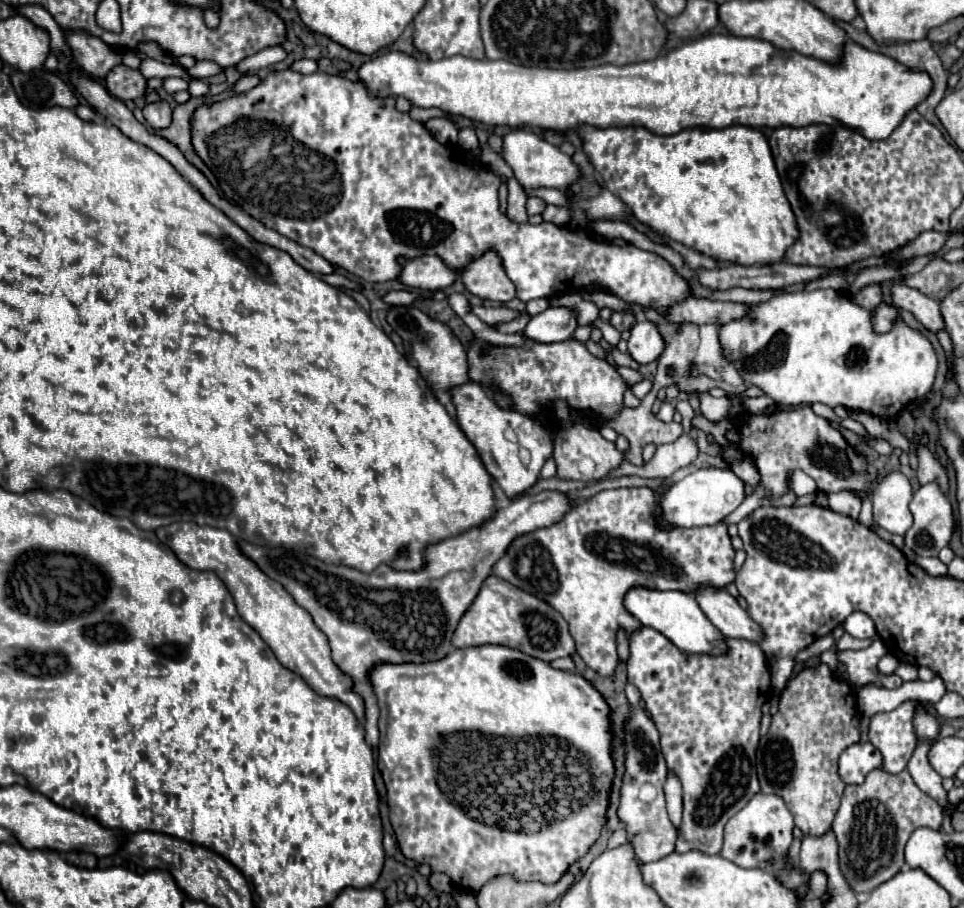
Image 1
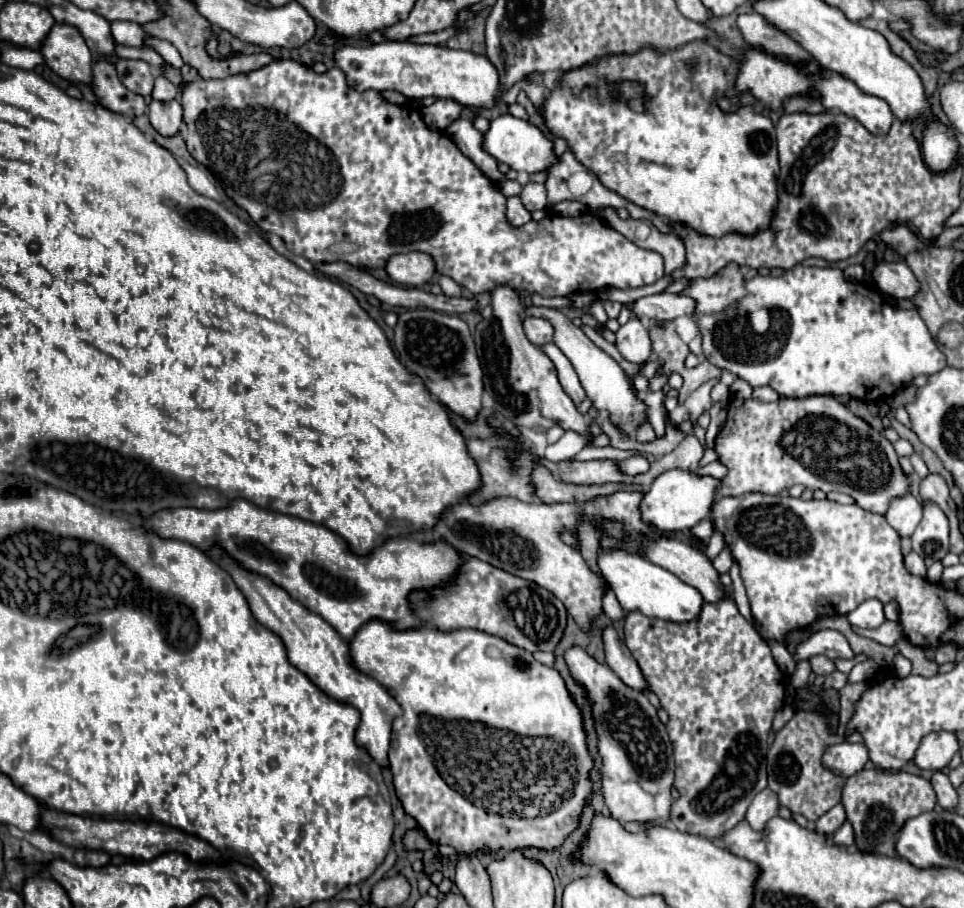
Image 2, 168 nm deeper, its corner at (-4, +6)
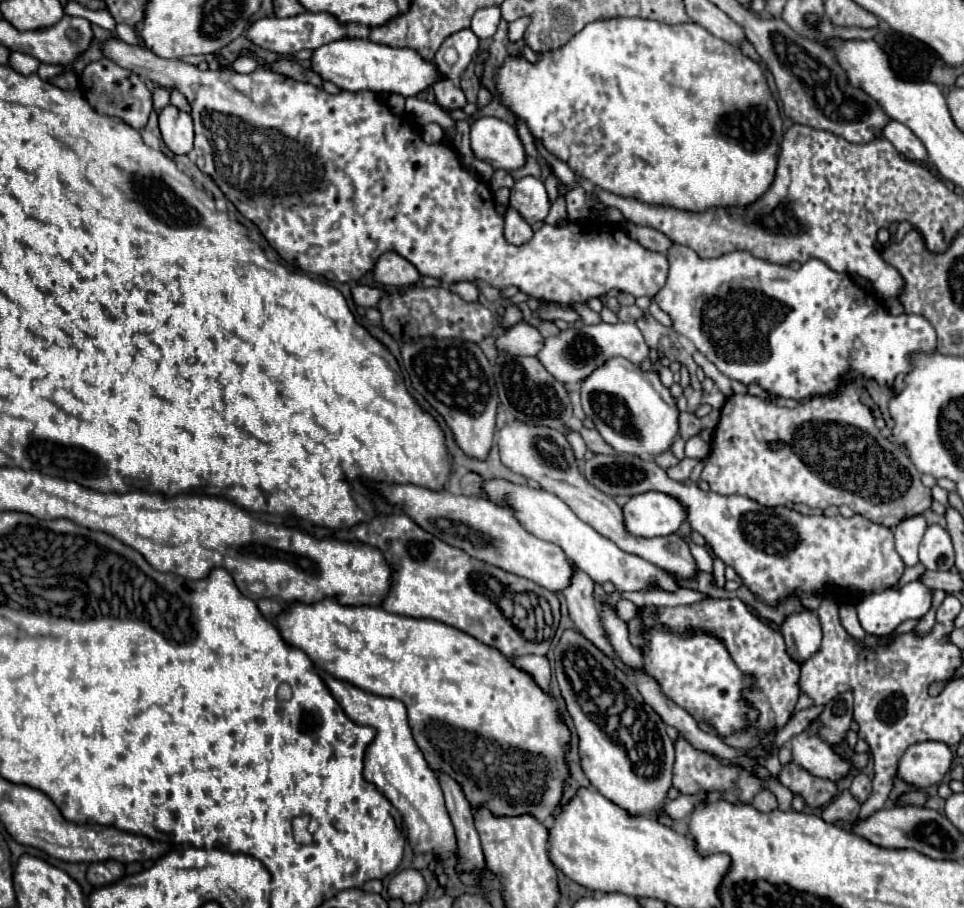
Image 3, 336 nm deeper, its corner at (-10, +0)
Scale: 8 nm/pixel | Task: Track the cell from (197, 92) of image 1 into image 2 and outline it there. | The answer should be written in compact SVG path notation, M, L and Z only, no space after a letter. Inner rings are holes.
M148 39L146 41L146 45L150 45L154 51L158 51L162 57L164 57L164 61L168 63L168 65L172 65L174 69L182 69L182 57L180 57L180 53L178 53L178 49L172 45L172 43L168 43L168 41L162 41L162 39Z

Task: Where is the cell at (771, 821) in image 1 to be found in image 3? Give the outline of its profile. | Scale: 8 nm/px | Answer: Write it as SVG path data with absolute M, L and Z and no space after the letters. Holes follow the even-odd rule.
M762 789L762 791L760 791L756 797L754 797L752 805L754 805L758 811L768 813L768 811L774 811L774 809L778 807L778 801L776 801L776 797L774 797L774 793L772 793L772 791Z

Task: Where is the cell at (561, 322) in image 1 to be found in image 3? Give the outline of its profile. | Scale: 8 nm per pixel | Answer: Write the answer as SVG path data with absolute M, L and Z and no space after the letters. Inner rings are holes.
M520 321L496 339L496 349L512 357L524 357L536 355L536 351L540 351L540 343L544 343L544 337L538 333L538 329Z

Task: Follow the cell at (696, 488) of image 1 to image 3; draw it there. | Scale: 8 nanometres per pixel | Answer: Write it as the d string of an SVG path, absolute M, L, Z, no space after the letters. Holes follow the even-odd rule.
M648 491L630 497L622 505L624 527L636 537L664 537L684 523L684 505L670 495Z

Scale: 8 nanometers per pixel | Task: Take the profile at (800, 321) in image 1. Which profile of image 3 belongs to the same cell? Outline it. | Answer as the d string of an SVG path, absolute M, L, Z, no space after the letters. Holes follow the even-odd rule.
M672 243L672 247L668 249L668 263L670 263L670 273L666 279L666 285L654 295L654 301L658 303L658 307L670 315L672 319L672 329L684 337L688 337L696 349L708 357L718 369L720 373L724 373L730 379L742 381L744 385L756 383L768 391L778 393L780 397L790 397L790 399L808 399L814 395L830 395L832 391L836 391L836 387L840 385L840 379L844 379L844 375L848 375L848 371L860 373L864 377L872 377L876 379L876 383L880 387L892 387L894 379L898 375L904 375L904 371L908 371L910 367L910 351L924 351L930 353L936 349L936 333L932 331L932 325L928 323L928 319L924 319L922 315L890 315L882 303L878 303L872 295L866 295L858 285L854 285L846 273L838 273L832 271L828 265L824 265L820 259L808 259L804 265L800 265L800 269L792 269L786 265L778 265L778 263L770 263L766 259L754 257L750 251L732 251L720 257L712 257L712 259L702 259L696 251L692 251L686 245L678 245Z

